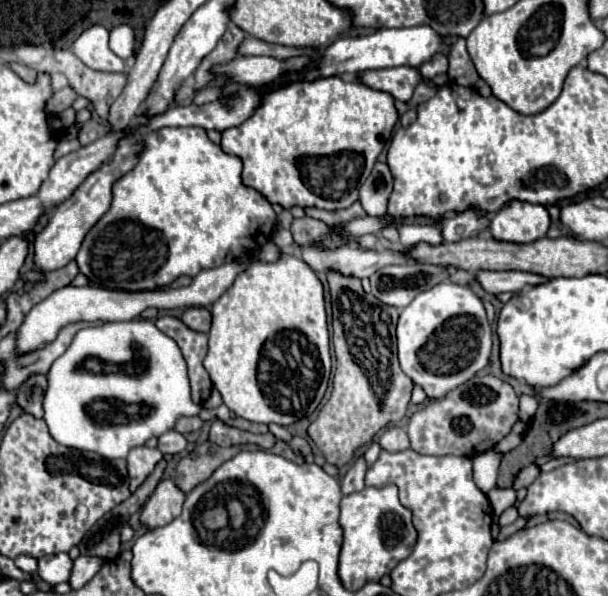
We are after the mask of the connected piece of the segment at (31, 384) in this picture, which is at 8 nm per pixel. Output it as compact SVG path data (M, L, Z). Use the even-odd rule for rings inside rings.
M46 375L30 377L18 391L18 405L32 417L42 417L42 395L46 393Z

